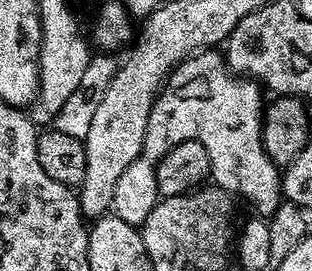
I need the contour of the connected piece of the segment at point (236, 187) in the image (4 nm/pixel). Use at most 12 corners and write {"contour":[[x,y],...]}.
{"contour":[[217,51],[176,65],[112,212],[140,227],[158,161],[197,141],[212,184],[272,217],[282,174],[260,92]]}

